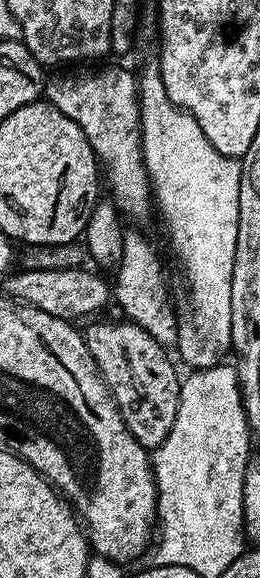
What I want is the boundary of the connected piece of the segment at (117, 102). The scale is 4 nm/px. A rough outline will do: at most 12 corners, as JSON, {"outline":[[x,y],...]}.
{"outline":[[84,66],[46,99],[86,134],[121,217],[154,216],[138,80]]}

